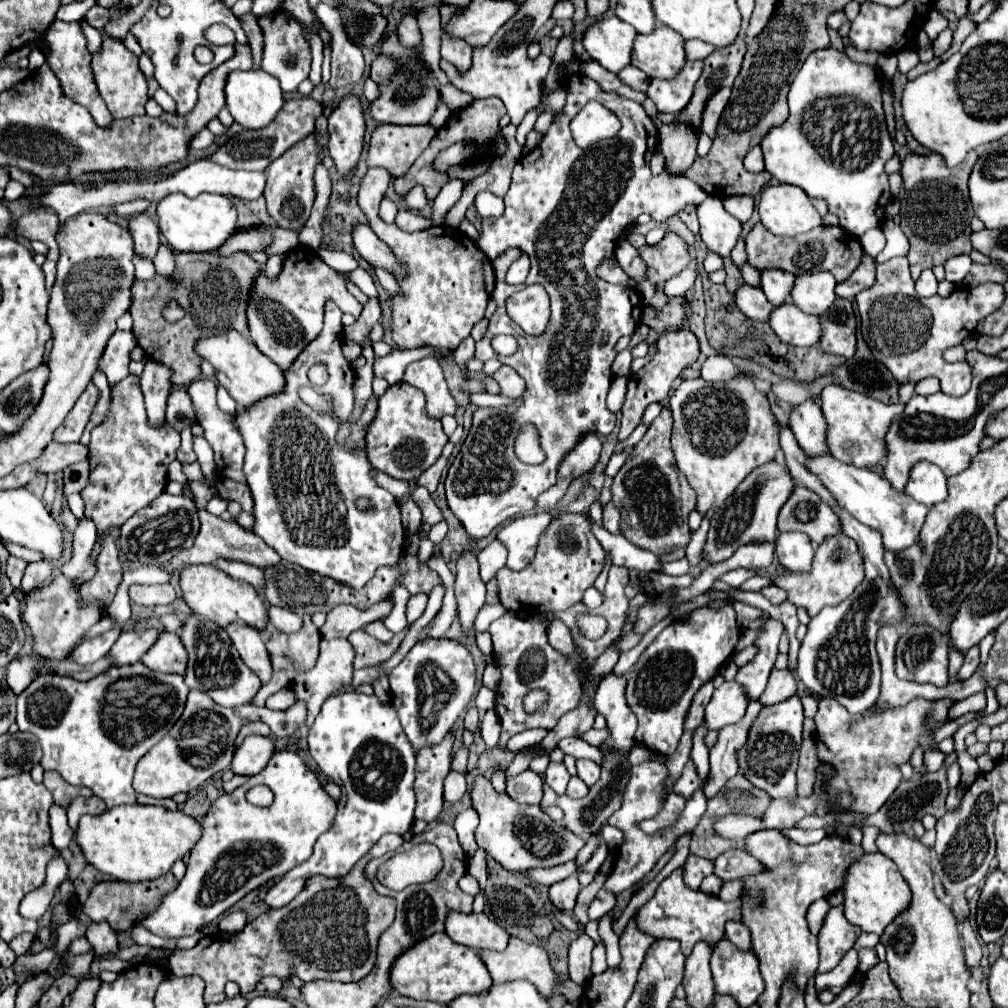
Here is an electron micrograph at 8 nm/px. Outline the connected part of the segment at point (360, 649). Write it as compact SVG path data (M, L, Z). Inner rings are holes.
M408 628L404 632L394 634L394 638L390 642L378 642L372 636L368 636L364 630L356 630L348 636L348 642L354 646L356 650L356 658L354 658L354 668L368 668L368 666L376 666L386 662L396 648L400 646L400 642L404 640L404 636L408 634Z

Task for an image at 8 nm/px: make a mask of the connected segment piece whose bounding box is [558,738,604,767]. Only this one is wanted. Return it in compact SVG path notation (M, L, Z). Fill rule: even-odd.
M564 738L564 740L560 740L558 748L562 748L564 754L572 754L574 758L592 758L598 762L600 767L604 764L604 754L598 752L596 746L590 746L588 742L584 742L580 738Z

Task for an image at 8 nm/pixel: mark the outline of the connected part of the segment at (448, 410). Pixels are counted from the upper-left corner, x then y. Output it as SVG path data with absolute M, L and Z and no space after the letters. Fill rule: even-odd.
M422 358L418 362L408 364L404 372L404 382L418 388L426 396L426 410L430 418L440 420L448 414L456 414L458 404L448 390L442 366L436 358Z

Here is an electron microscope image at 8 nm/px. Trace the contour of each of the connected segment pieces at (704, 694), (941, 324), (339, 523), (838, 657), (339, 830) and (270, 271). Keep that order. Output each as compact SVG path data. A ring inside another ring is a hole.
M712 682L710 684L704 684L700 690L698 690L698 694L694 696L694 700L692 700L692 706L690 706L690 710L688 710L688 714L686 714L686 722L684 722L684 730L688 730L688 732L694 732L702 722L704 722L704 708L706 708L706 704L710 702L710 698L712 698L712 692L714 692L714 688L712 688Z
M892 258L876 266L874 286L860 292L856 296L856 302L862 318L862 336L868 348L900 384L936 376L940 380L942 392L958 398L970 390L970 366L968 362L946 362L944 350L962 344L964 338L972 336L976 322L982 316L996 312L1002 306L1004 298L1004 286L994 282L986 282L978 288L960 286L948 298L940 298L938 294L930 298L918 298L914 292L914 280L908 270L908 260Z
M328 300L328 302L326 302L324 330L320 332L320 336L318 336L316 340L312 340L312 342L300 352L300 356L292 362L292 366L290 366L288 370L284 370L284 380L286 380L286 384L284 384L282 392L274 394L272 398L266 396L266 398L262 398L262 400L254 402L250 408L244 408L242 412L236 412L236 414L234 414L234 426L236 426L238 432L242 434L244 446L246 446L244 474L246 474L246 484L250 486L250 492L252 492L252 498L254 498L254 510L252 510L252 514L254 514L254 528L252 528L252 532L254 532L256 536L260 536L270 548L274 548L284 560L294 562L294 564L298 564L298 566L302 566L302 568L306 568L306 570L310 570L310 572L318 572L318 574L330 576L330 578L334 578L334 580L338 580L338 582L342 582L342 584L348 584L348 586L352 586L352 588L362 588L366 582L372 580L374 572L376 572L380 566L394 566L394 564L398 562L398 558L404 554L404 528L402 528L402 524L400 524L400 508L398 508L396 498L394 498L388 490L380 488L380 486L370 478L370 474L368 474L368 472L370 472L370 462L368 462L366 452L364 452L364 436L366 436L368 424L372 422L372 418L374 418L374 414L376 414L376 400L374 400L374 398L370 398L364 416L362 416L360 422L352 428L352 436L350 436L350 442L346 444L346 448L338 448L336 442L334 442L334 436L336 436L336 432L338 432L340 422L346 422L346 420L348 420L348 416L350 416L350 412L352 412L352 404L354 404L354 390L352 390L352 388L354 388L354 370L352 370L350 362L342 356L342 338L344 338L344 336L342 336L342 312L338 310L338 306L336 306L332 300ZM314 364L324 364L326 370L328 370L328 380L326 380L326 384L324 384L324 386L314 386L314 390L316 390L318 394L322 394L322 396L330 396L330 400L332 400L332 416L338 416L340 422L336 422L336 418L332 418L332 416L322 416L320 412L312 410L306 402L302 402L302 400L298 398L298 388L300 388L300 386L312 386L312 382L308 380L308 370L310 370L310 366L314 366ZM354 446L356 446L356 448L362 448L362 450L360 450L360 452L354 452L354 450L352 450ZM358 496L368 496L368 498L372 498L372 502L374 502L374 512L368 512L368 514L358 512L356 506L354 506L354 500L356 500Z
M840 508L838 516L842 516L842 532L858 544L858 550L864 558L866 576L864 582L854 590L854 596L834 608L822 608L820 614L810 620L808 634L802 640L798 654L798 678L806 684L806 688L826 698L838 698L838 702L844 704L850 712L860 714L874 706L880 696L882 672L874 646L876 632L886 622L900 624L904 620L904 608L890 584L888 568L884 564L884 544L880 532L858 524L854 516L842 512Z
M354 690L326 698L310 726L308 748L320 770L342 788L338 814L332 828L318 838L310 860L292 868L268 888L264 898L268 908L284 908L290 904L312 874L328 878L344 876L382 834L398 832L404 836L414 822L416 798L412 782L416 756L392 702L382 704L376 694L368 696Z
M285 254L271 256L267 262L266 265L263 266L264 272L268 278L274 278L274 276L277 276L282 269L282 264L284 263L284 260L286 258Z

